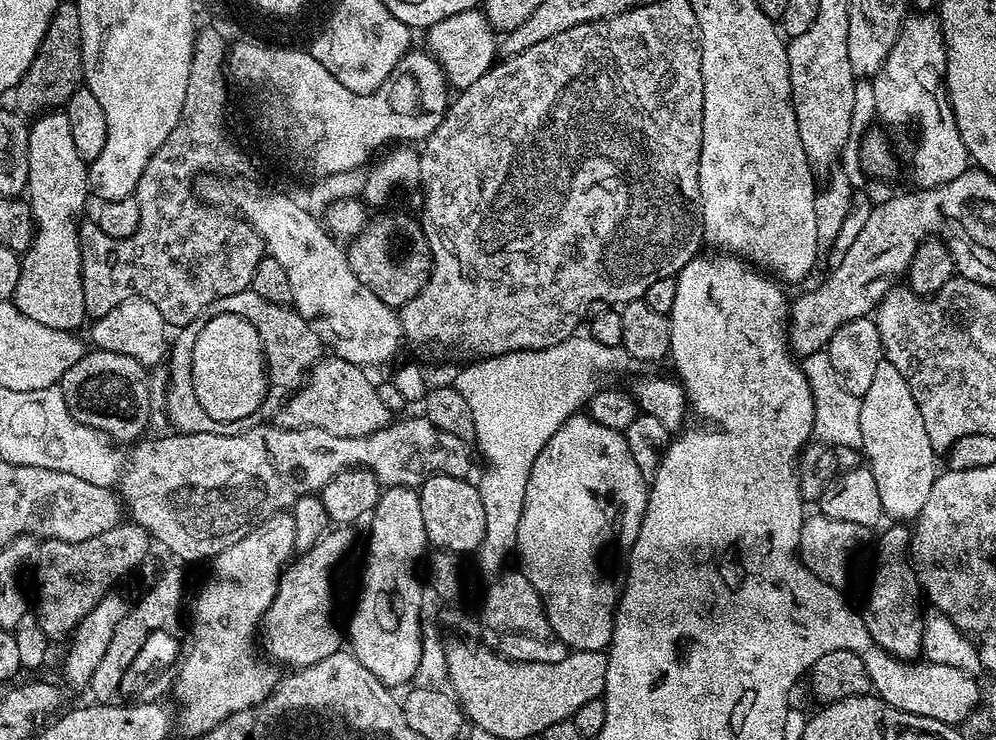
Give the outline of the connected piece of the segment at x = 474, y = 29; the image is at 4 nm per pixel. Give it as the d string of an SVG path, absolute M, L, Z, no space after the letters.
M479 7L450 14L450 18L434 22L434 26L427 28L426 36L428 36L426 45L428 55L439 62L445 81L453 89L463 90L474 86L474 82L478 82L478 78L482 78L482 74L489 72L493 64L497 63L498 36L493 32L490 22Z

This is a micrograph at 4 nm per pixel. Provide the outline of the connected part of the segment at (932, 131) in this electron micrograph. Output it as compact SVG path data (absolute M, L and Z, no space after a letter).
M916 14L901 24L899 36L884 65L871 77L877 117L888 124L913 120L920 127L920 137L912 152L912 184L917 189L949 184L970 166L966 142L962 142L944 83L947 61L939 19L932 14Z

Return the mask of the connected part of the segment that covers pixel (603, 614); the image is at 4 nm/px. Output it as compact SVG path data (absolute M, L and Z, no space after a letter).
M577 414L565 420L558 426L558 430L542 446L542 450L534 458L534 466L530 470L530 478L526 482L526 498L522 510L522 522L518 522L518 538L515 551L520 552L522 571L528 577L534 587L540 589L540 595L544 602L544 614L548 618L548 628L555 639L560 640L574 652L604 652L609 641L612 640L612 617L616 615L616 601L618 599L617 585L612 585L612 580L603 572L608 560L616 560L625 555L628 549L638 538L638 530L642 526L644 511L648 508L649 481L642 478L634 458L630 458L630 446L626 446L623 431L616 431L600 425L588 414Z

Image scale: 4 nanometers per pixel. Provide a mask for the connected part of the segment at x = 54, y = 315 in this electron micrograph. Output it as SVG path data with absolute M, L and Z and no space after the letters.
M53 110L35 117L28 129L26 189L32 209L34 235L32 245L20 261L14 303L19 312L26 314L26 318L34 318L34 322L42 322L42 326L50 326L54 330L76 332L79 324L86 320L80 277L80 228L72 216L83 210L88 192L90 196L90 168L78 150L74 150L67 111Z

